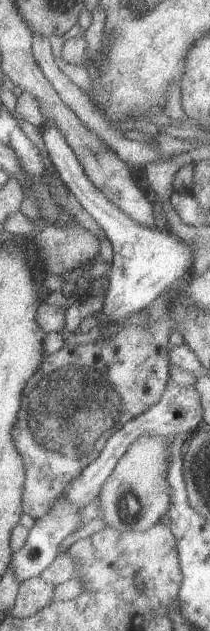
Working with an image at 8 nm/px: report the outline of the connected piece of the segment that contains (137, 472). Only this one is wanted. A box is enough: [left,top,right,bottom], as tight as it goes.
[98,435,172,532]

